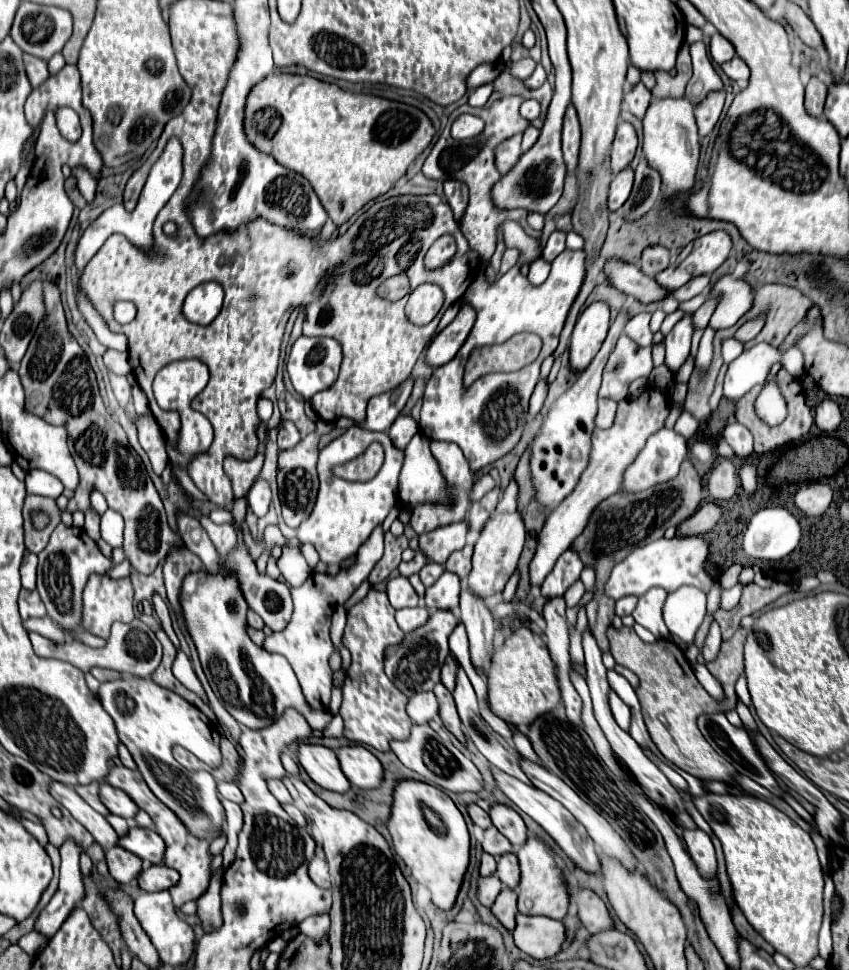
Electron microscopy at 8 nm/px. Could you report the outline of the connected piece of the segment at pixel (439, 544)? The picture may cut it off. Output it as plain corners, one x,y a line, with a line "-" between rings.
465,522
441,526
429,534
419,536
419,550
425,554
427,560
445,564
449,554
455,550
461,550
465,546
465,536
467,536
467,526

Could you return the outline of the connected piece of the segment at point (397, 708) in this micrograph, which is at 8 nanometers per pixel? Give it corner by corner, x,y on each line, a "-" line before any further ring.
369,590
369,594
349,608
347,626
343,632
343,646
351,652
351,668
343,686
341,718
345,722
343,736
351,742
367,744
377,750
389,750
391,740
405,740
409,736
411,718
405,710
407,698
401,694
393,682
383,672
383,652
387,646
401,642
403,632
395,624
395,610
381,590

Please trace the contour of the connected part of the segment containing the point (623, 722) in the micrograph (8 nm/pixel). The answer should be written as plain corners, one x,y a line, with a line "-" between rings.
615,692
609,694
609,704
611,704
611,712
613,712
617,724
623,730
629,730
629,724
631,724
631,710
629,710
629,706

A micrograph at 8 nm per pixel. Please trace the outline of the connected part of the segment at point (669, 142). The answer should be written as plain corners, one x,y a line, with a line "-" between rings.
653,98
643,118
643,156
661,172
663,196
689,192
695,184
699,164
699,134
693,118
693,104
683,98

